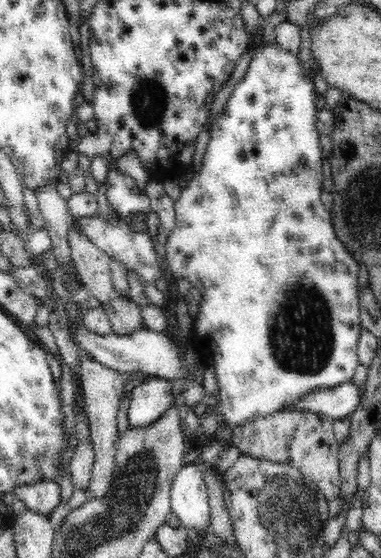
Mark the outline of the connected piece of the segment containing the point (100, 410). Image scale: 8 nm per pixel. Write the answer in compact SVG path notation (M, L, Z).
M79 349L79 363L81 370L82 389L84 390L84 403L88 413L88 422L91 430L92 445L94 446L94 466L90 477L89 489L95 495L95 499L103 499L113 477L115 454L119 433L117 432L117 421L115 415L119 415L118 409L121 403L121 389L125 375L103 367L100 363L93 361L84 351Z

